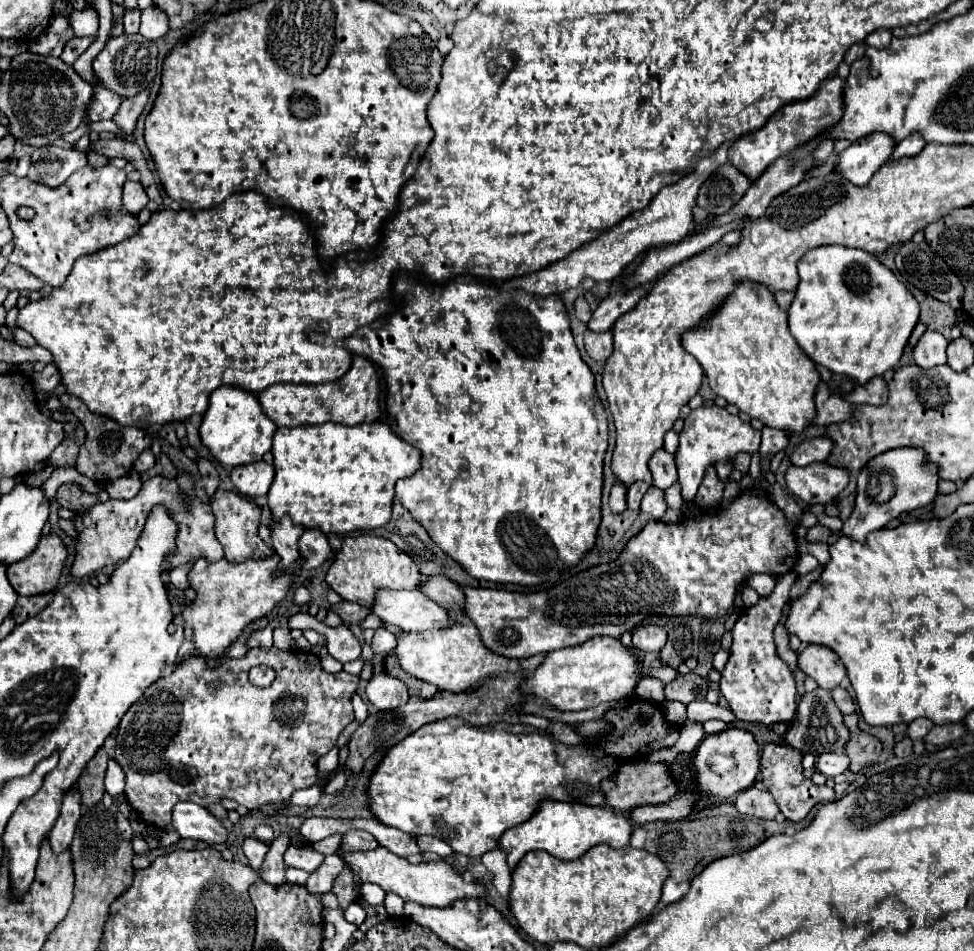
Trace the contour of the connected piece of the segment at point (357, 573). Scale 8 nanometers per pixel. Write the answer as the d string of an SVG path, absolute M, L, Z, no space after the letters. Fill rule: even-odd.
M371 534L347 536L341 550L335 554L335 560L327 572L327 584L343 598L357 602L361 606L371 606L375 600L375 590L395 588L395 590L415 590L421 582L417 564L399 550L391 540L377 538Z

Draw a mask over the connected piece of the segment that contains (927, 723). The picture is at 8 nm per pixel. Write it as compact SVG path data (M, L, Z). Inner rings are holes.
M919 718L919 720L913 720L913 722L909 724L907 734L909 734L911 740L923 740L925 734L927 734L933 726L935 726L935 724L931 724L931 720L927 720L927 718Z

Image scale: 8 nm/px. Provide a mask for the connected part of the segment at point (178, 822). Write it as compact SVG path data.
M177 802L173 808L173 828L181 838L203 840L207 844L223 844L227 828L207 812L207 808L193 802Z

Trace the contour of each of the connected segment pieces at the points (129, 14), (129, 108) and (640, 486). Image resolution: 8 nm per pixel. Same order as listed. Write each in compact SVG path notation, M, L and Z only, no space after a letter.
M127 10L125 12L123 28L127 34L135 34L139 30L139 10Z
M141 92L141 94L133 96L133 98L123 100L121 106L119 106L119 112L113 116L113 122L123 132L125 138L131 138L131 134L135 130L135 122L139 118L139 114L143 112L145 104L147 104L147 94L149 92Z
M635 482L629 486L627 490L627 508L631 510L639 510L639 504L641 504L641 498L645 496L645 492L649 490L649 486L645 482Z

